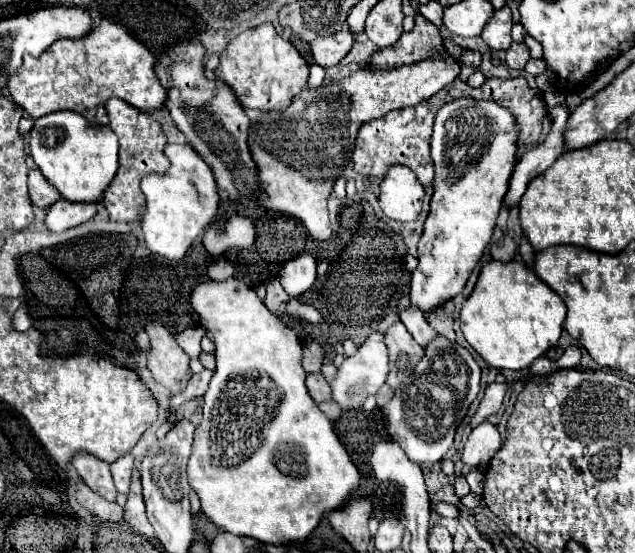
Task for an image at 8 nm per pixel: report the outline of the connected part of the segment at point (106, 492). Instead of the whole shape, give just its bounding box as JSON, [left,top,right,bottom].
[72,454,116,500]

